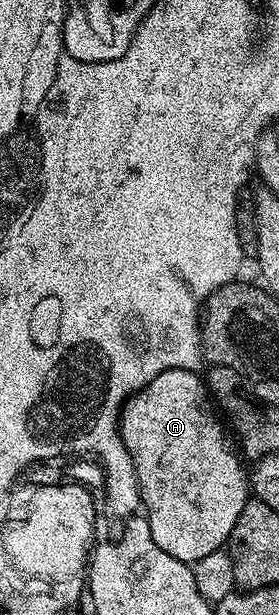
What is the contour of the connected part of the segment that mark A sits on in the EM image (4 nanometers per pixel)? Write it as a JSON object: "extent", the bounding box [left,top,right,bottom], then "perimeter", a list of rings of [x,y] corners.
{"extent":[119,369,249,565],"perimeter":[[[181,369],[153,377],[149,385],[135,392],[124,403],[119,432],[137,469],[139,497],[153,533],[153,541],[157,541],[157,545],[161,545],[169,557],[177,557],[177,561],[188,565],[194,565],[201,557],[209,557],[209,553],[220,550],[233,533],[233,525],[237,525],[241,509],[247,504],[249,475],[246,470],[243,472],[244,460],[209,398],[206,382],[196,372]]]}

